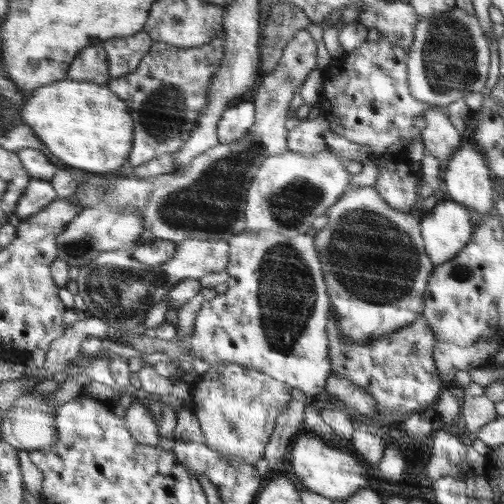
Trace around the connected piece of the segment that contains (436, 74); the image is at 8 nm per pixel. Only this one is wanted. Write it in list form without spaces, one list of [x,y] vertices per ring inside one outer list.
[[[455,6],[451,8],[446,14],[431,14],[430,18],[427,16],[418,16],[419,21],[417,22],[416,28],[414,29],[414,40],[412,46],[409,48],[407,53],[407,79],[408,79],[408,90],[412,94],[412,98],[417,100],[421,104],[428,104],[436,107],[445,107],[458,100],[465,100],[471,93],[483,93],[486,88],[486,79],[488,78],[488,70],[490,64],[490,49],[488,49],[488,41],[482,30],[481,24],[475,14],[469,14],[462,8]]]

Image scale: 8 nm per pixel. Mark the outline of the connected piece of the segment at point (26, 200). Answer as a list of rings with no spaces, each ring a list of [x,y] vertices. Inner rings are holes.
[[[33,179],[22,194],[17,204],[17,216],[26,220],[29,216],[36,214],[41,208],[48,207],[48,204],[56,199],[54,187],[46,180]]]

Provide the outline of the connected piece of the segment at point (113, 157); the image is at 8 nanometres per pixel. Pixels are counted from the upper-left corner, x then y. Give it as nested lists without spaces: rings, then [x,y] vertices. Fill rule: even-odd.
[[[66,79],[36,90],[20,108],[19,124],[27,124],[36,138],[51,152],[60,165],[74,167],[84,172],[115,175],[126,169],[133,141],[133,120],[125,99],[112,93],[105,85]]]

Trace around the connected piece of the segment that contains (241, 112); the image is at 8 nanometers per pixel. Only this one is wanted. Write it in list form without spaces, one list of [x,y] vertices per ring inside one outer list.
[[[242,101],[236,106],[228,107],[217,124],[217,141],[226,144],[241,139],[250,132],[254,121],[254,103]]]

